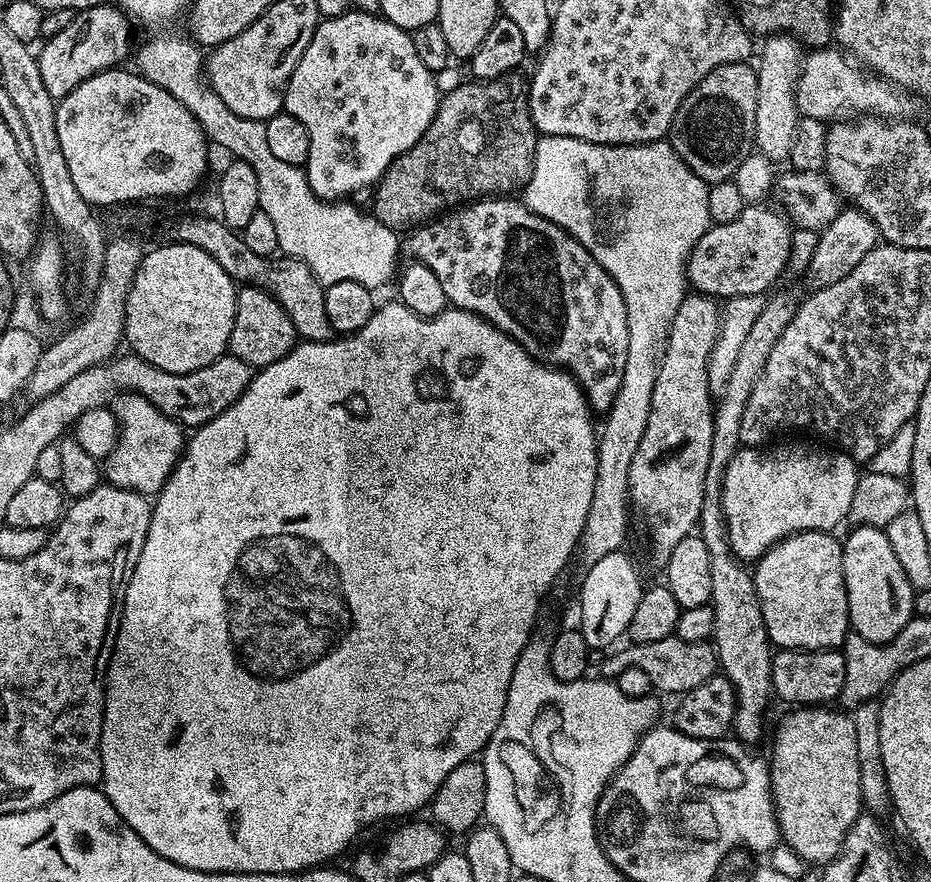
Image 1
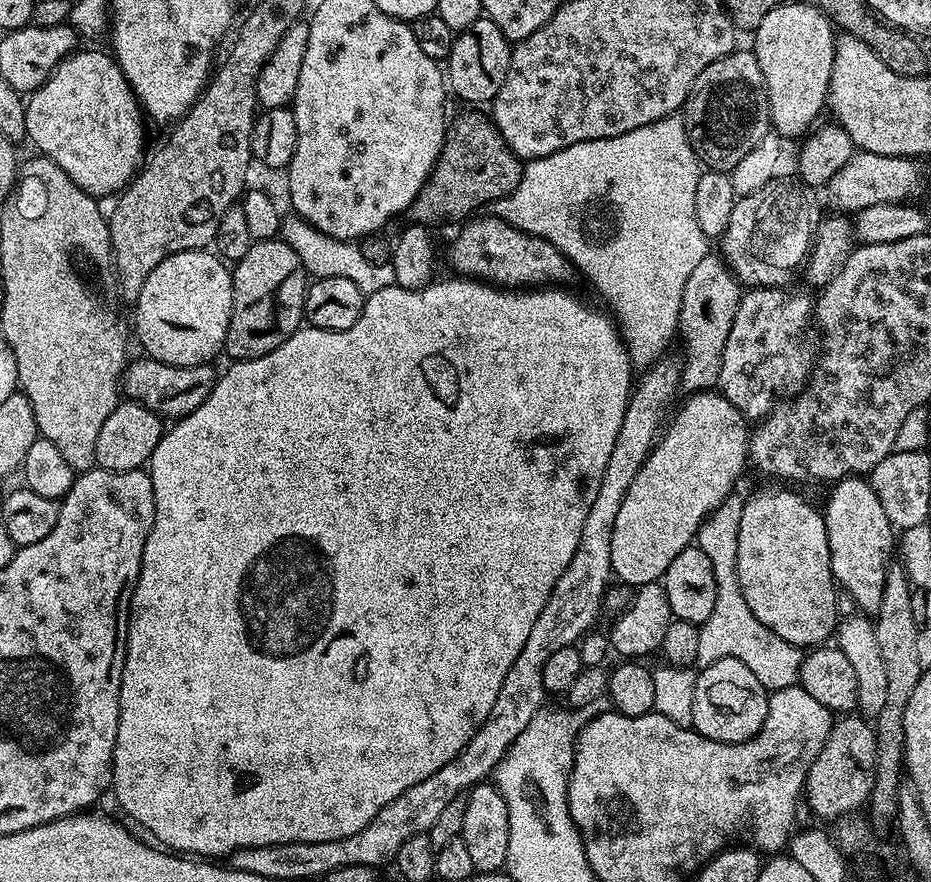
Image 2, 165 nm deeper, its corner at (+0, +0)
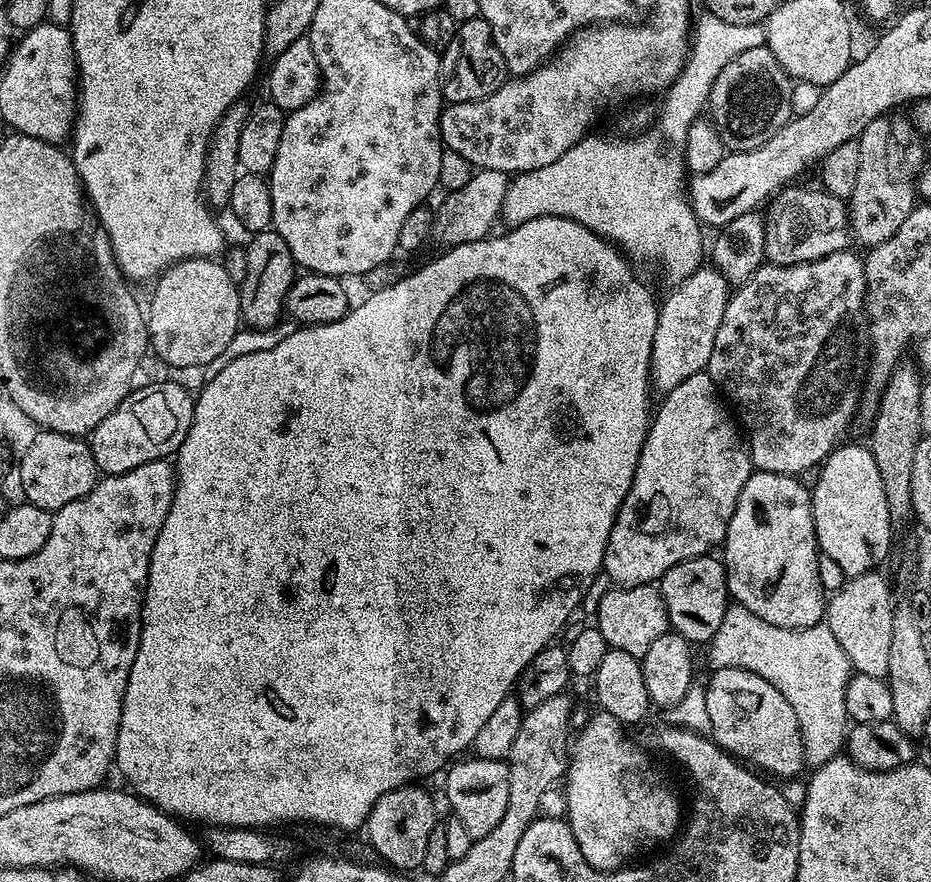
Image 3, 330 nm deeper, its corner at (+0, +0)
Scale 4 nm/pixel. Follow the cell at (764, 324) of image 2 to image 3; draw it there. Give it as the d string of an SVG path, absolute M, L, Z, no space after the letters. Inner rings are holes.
M845 250L820 257L816 261L802 262L800 265L776 265L766 262L745 284L739 285L729 295L726 314L722 314L722 326L718 326L718 338L714 338L714 350L710 350L710 362L706 371L730 404L732 399L731 407L734 412L736 407L735 415L746 433L746 447L752 454L753 469L777 472L783 476L796 476L807 468L815 469L823 464L833 448L841 443L840 435L847 430L848 423L854 418L857 419L862 399L862 385L866 380L866 369L870 359L870 341L864 310L865 290L863 259L859 255L856 257L852 250Z

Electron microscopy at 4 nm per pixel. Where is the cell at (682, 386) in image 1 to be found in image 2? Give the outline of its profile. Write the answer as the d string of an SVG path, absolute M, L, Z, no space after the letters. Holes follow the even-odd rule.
M709 254L694 266L690 279L682 289L682 306L680 307L679 339L684 339L684 360L680 369L680 383L685 393L712 390L719 385L722 370L722 350L726 350L726 338L730 338L730 326L734 326L734 314L740 305L742 285L728 267L723 255Z

